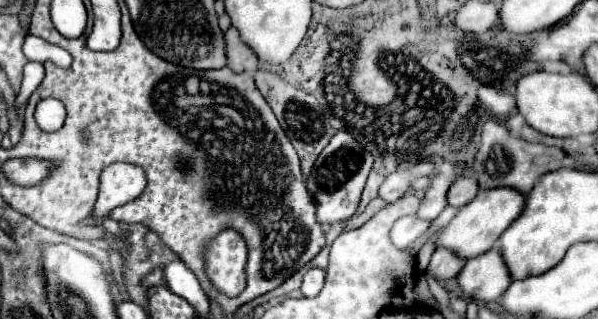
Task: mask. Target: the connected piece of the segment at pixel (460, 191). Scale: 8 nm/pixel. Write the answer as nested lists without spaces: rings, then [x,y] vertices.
[[[463,176],[451,186],[447,198],[451,206],[465,206],[477,196],[477,192],[479,192],[479,182],[473,176]]]

